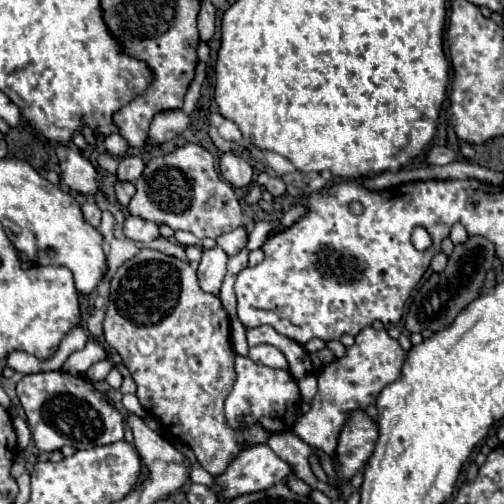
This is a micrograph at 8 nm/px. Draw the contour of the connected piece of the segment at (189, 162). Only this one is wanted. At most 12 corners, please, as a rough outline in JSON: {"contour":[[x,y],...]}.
{"contour":[[212,154],[152,158],[130,214],[200,240],[244,222]]}

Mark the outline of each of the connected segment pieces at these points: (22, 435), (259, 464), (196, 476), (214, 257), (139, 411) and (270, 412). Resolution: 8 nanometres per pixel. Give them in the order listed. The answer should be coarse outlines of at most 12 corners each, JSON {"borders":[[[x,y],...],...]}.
{"borders":[[[14,418],[18,448],[26,450],[30,442],[28,424]],[[268,444],[244,450],[214,490],[224,500],[272,488],[292,466]],[[192,464],[192,482],[214,486],[214,476]],[[222,248],[204,250],[198,282],[204,292],[220,292],[228,256]],[[126,394],[122,404],[128,412],[146,416],[144,408],[140,406],[134,394]],[[236,356],[226,418],[286,432],[298,416],[288,370]]]}

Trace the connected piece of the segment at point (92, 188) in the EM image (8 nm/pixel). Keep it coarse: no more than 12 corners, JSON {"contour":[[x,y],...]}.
{"contour":[[58,146],[62,182],[100,194],[98,172],[78,150]]}

